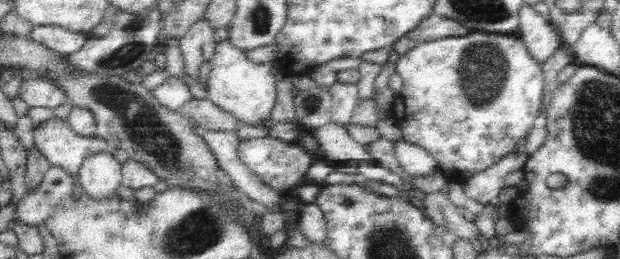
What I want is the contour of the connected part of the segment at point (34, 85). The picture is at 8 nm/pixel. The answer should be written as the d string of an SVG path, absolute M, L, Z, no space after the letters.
M33 75L22 78L16 96L29 108L49 107L49 109L55 109L66 102L64 93L53 82Z

